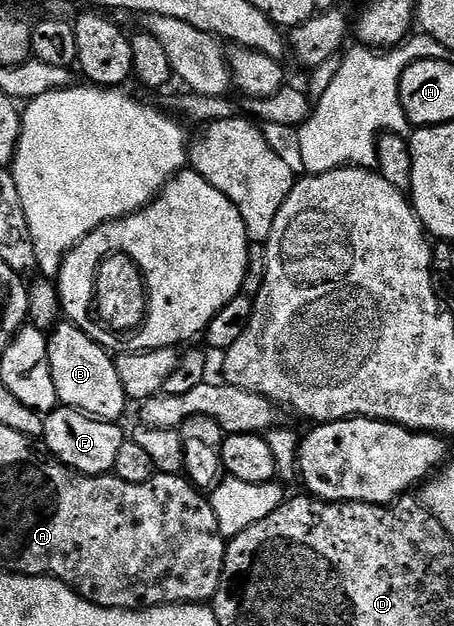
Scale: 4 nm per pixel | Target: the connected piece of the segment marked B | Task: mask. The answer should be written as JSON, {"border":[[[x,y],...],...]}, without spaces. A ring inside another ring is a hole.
{"border":[[[69,321],[59,322],[49,332],[46,344],[59,404],[103,421],[121,420],[128,400],[124,393],[124,385],[120,385],[120,373],[116,373],[111,352],[92,341],[90,335]]]}

